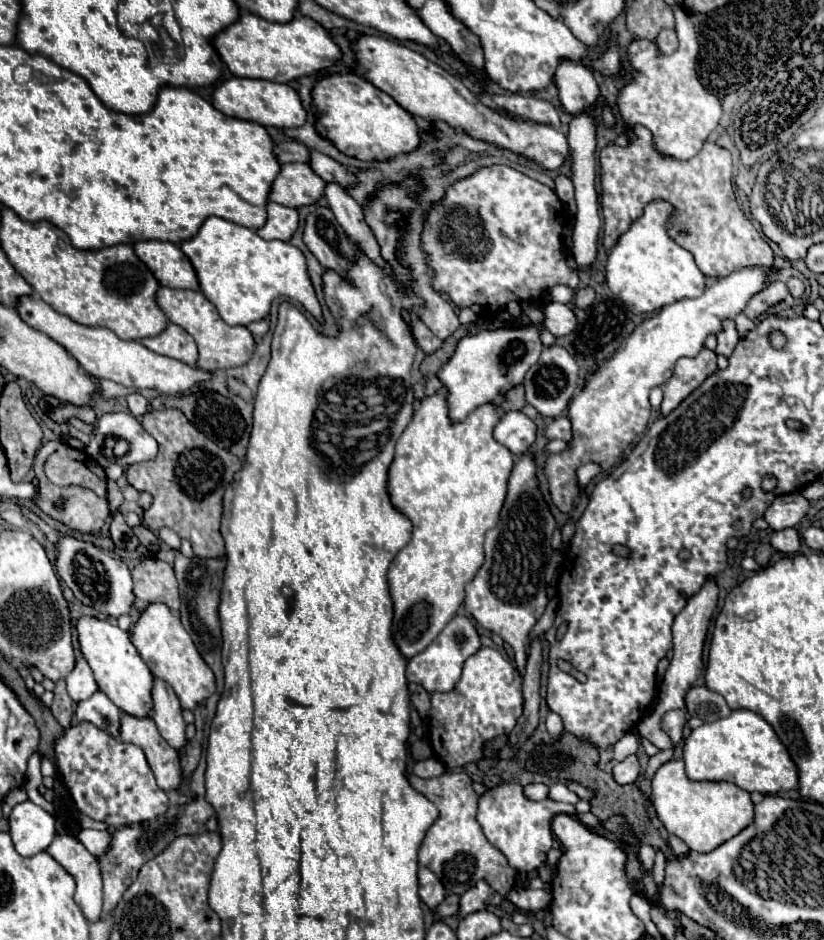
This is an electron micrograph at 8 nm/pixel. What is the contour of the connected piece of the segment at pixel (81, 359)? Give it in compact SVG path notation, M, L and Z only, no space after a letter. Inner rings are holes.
M39 296L21 298L19 300L19 306L17 306L17 312L19 312L19 316L21 316L21 320L25 324L29 324L31 328L47 334L51 340L55 340L57 344L61 344L63 348L67 348L67 352L93 378L99 378L99 380L101 378L107 378L107 380L113 380L117 384L123 384L123 386L129 386L129 388L135 388L135 390L155 388L155 390L159 390L163 394L171 394L171 396L179 396L185 390L193 388L195 384L213 378L211 372L205 372L205 370L201 370L197 366L189 366L189 364L179 362L175 358L157 354L157 352L145 348L137 340L121 340L109 328L81 326L81 324L73 322L71 318L55 312Z

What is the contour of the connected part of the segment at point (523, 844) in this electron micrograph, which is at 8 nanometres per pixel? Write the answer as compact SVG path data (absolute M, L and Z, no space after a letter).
M507 782L507 784L499 784L495 788L485 790L479 796L477 822L481 824L485 838L505 854L511 868L515 868L517 872L531 872L545 862L545 856L553 846L554 835L551 830L553 818L557 814L579 816L585 812L589 812L589 802L563 804L551 798L535 802L523 794L521 784Z

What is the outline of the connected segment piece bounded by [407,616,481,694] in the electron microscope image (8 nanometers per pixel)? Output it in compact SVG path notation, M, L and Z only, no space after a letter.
M455 616L423 652L419 652L407 662L407 680L421 684L429 694L449 692L461 678L463 662L469 656L473 656L479 648L481 648L481 640L473 622L467 616Z

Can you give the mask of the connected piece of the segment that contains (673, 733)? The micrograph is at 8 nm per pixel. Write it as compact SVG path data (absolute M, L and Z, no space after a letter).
M671 710L663 718L663 730L671 736L671 740L677 744L683 738L683 728L687 724L687 716L683 710Z

